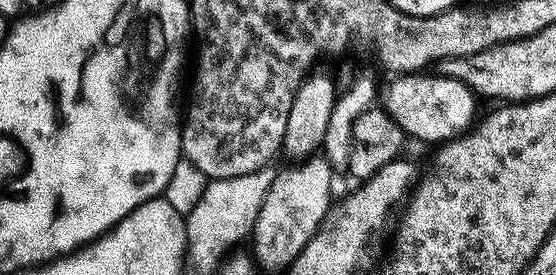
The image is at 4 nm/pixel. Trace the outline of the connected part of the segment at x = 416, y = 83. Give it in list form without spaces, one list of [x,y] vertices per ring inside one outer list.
[[[408,73],[403,77],[393,78],[396,80],[389,85],[386,107],[397,125],[411,138],[413,135],[424,143],[430,142],[439,131],[467,132],[477,118],[477,96],[472,88],[459,77],[435,79],[432,75],[424,74],[428,73]]]

